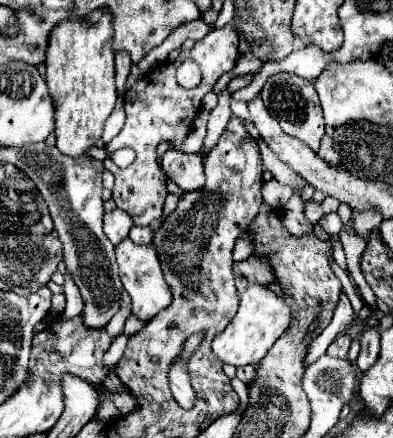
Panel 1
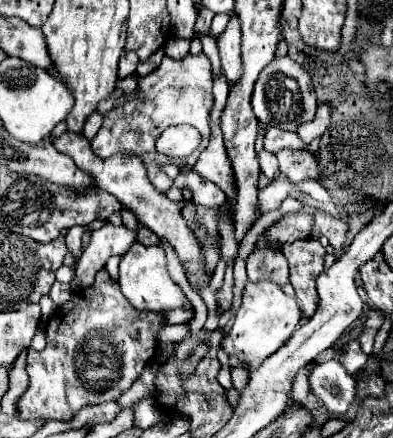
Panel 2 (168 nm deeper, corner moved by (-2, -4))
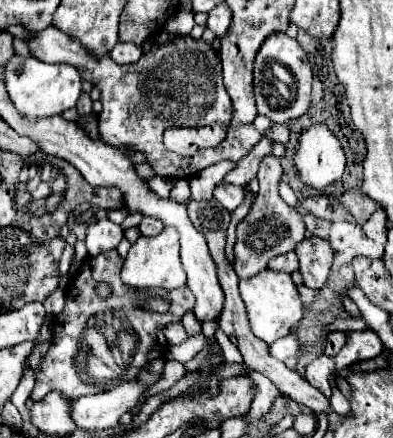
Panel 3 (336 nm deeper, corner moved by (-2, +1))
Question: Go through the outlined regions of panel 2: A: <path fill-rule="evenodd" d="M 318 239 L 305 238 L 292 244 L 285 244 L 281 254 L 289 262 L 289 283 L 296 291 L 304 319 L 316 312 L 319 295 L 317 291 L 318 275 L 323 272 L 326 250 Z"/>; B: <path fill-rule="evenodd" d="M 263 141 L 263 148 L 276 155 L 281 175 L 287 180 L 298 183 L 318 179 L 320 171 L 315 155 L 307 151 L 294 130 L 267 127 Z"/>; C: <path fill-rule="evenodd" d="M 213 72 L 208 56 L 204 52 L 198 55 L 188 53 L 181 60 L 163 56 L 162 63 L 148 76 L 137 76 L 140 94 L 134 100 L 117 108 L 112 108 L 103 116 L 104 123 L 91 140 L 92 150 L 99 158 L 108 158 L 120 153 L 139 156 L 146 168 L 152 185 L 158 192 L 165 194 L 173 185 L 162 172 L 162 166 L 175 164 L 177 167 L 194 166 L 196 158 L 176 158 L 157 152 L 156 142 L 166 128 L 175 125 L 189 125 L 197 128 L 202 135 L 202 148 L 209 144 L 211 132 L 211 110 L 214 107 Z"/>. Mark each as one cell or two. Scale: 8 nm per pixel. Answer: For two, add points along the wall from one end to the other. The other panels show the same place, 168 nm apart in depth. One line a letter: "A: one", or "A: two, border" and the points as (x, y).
A: one
B: two, border (306, 149), (283, 148), (276, 154)
C: one

